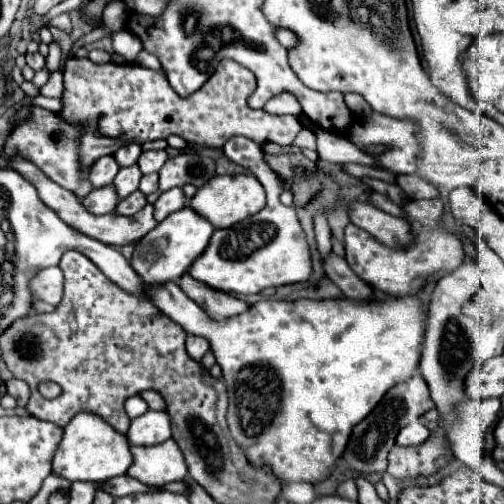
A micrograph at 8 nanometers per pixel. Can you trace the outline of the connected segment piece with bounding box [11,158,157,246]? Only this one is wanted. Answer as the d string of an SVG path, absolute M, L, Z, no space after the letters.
M17 158L17 160L11 160L11 168L17 170L27 182L31 182L39 194L39 198L59 214L59 218L63 222L67 222L71 228L99 240L99 242L105 242L105 244L111 244L111 246L123 246L123 244L135 244L139 242L147 232L151 232L155 228L155 218L153 218L153 206L147 204L141 212L137 212L137 216L117 216L117 214L103 214L103 216L95 216L91 212L87 212L87 208L81 204L81 200L77 196L73 196L73 192L67 192L65 188L61 188L59 184L55 184L53 180L49 180L39 168L35 168L29 160L23 160L23 158Z

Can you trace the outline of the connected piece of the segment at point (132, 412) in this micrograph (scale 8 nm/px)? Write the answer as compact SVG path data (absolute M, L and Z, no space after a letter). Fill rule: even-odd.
M133 396L133 398L129 398L125 402L125 412L127 412L127 416L131 420L137 418L137 416L141 416L145 410L149 410L149 406L147 406L147 402L141 396Z

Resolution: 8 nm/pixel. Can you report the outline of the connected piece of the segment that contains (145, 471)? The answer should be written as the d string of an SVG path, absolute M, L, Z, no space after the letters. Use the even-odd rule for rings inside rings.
M165 440L157 446L131 446L131 452L133 464L127 474L143 484L161 486L187 476L187 464L175 440Z

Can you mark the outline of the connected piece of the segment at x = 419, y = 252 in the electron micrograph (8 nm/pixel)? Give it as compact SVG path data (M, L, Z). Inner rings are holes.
M411 200L405 208L407 212L407 220L413 226L413 232L417 232L417 238L413 246L405 248L405 250L391 250L383 244L379 244L373 236L369 236L367 232L363 232L361 228L349 224L345 228L345 260L351 266L351 270L365 280L369 286L373 286L375 290L387 294L387 296L415 296L423 284L427 282L427 278L435 276L439 278L439 274L449 274L453 272L461 260L463 260L463 248L461 242L453 236L447 234L439 228L439 220L431 218L431 216L441 216L443 214L443 204L441 200Z

